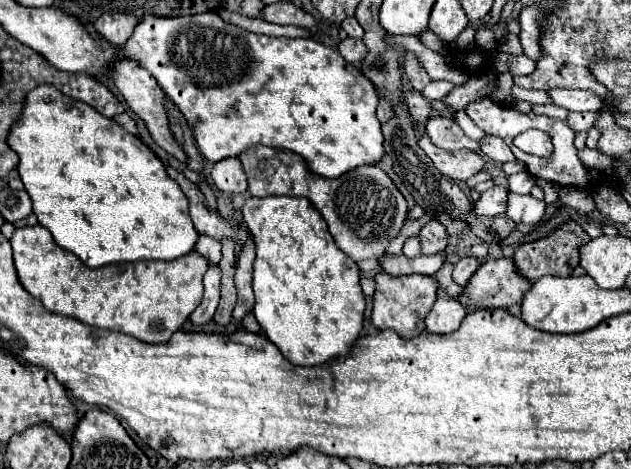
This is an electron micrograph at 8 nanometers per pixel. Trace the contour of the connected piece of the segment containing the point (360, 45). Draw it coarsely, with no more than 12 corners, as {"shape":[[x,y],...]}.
{"shape":[[345,39],[337,49],[351,65],[359,65],[367,55],[361,39]]}

